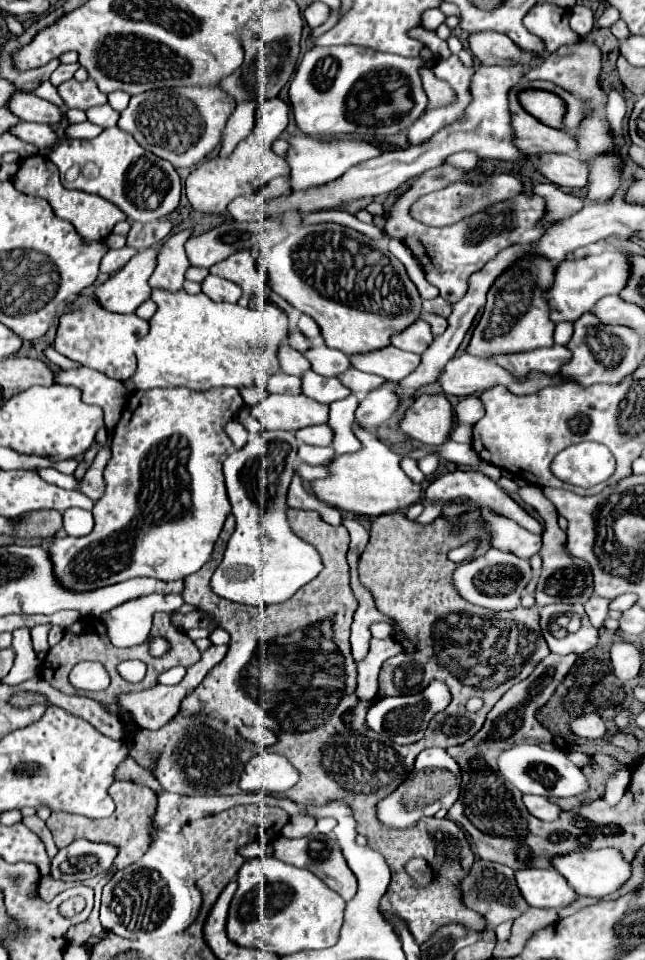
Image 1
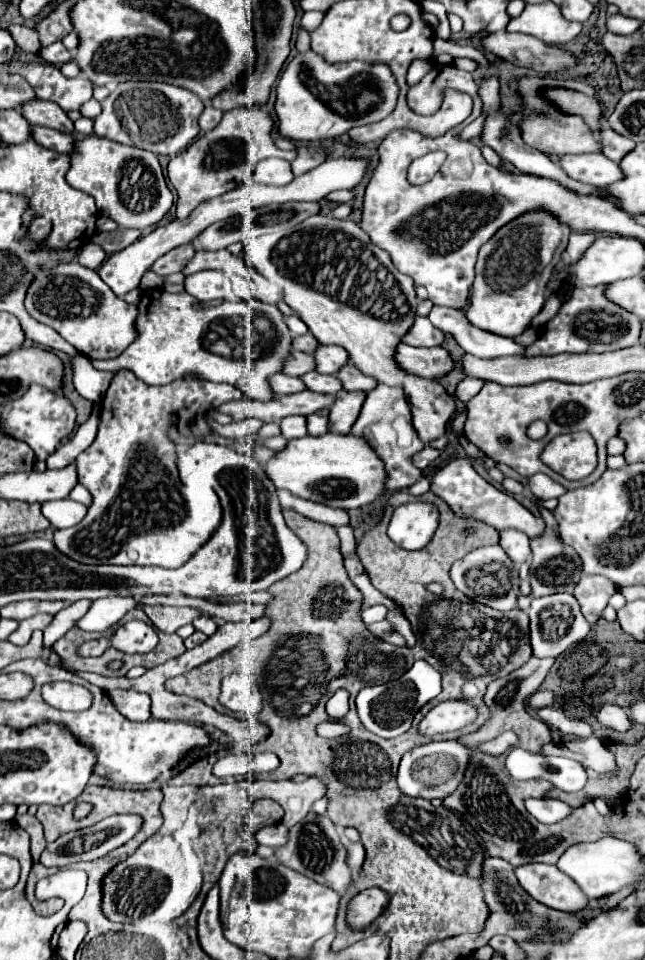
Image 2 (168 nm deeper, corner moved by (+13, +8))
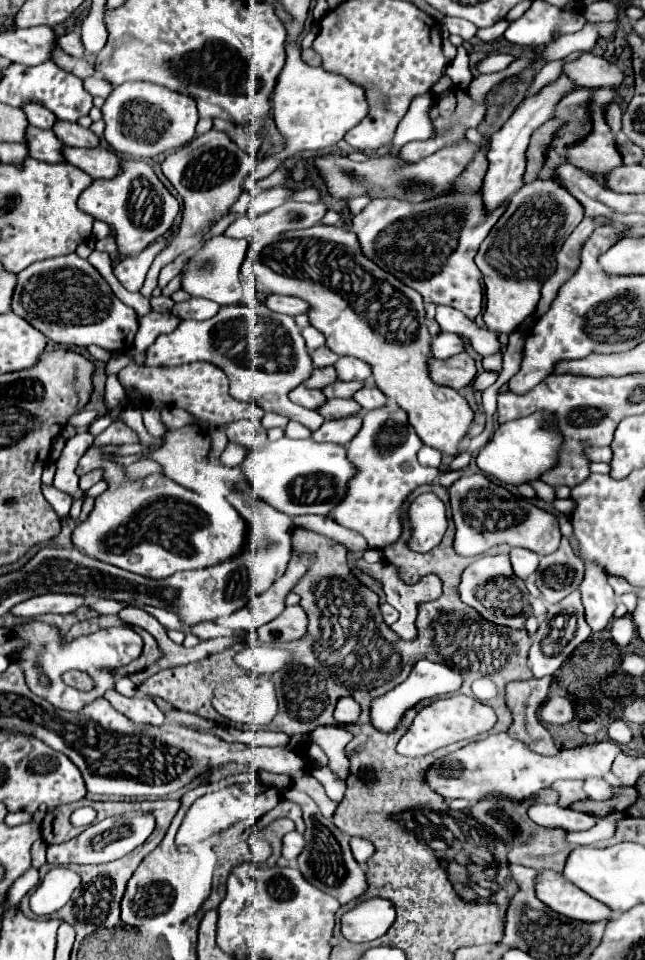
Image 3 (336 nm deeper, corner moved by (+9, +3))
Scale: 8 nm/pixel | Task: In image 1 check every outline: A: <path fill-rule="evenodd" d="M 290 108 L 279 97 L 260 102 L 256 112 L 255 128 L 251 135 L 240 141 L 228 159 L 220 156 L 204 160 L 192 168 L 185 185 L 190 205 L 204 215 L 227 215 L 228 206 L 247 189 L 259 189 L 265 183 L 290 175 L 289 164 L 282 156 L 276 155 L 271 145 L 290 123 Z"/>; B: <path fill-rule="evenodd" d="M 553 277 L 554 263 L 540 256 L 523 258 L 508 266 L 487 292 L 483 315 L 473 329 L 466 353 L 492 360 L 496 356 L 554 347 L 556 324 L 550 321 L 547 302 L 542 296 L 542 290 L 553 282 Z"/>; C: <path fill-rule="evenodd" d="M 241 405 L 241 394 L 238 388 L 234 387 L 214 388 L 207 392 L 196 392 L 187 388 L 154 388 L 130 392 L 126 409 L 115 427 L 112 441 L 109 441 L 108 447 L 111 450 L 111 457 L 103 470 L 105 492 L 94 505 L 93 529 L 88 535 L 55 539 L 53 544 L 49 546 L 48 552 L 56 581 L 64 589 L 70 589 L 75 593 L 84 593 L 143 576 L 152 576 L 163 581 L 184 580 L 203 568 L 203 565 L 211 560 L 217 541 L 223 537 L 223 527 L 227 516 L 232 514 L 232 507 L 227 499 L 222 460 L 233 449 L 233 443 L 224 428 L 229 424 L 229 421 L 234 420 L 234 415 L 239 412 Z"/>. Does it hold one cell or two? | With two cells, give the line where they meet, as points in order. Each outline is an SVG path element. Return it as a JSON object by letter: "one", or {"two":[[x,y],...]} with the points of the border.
{"A":"one","B":"one","C":"one"}

